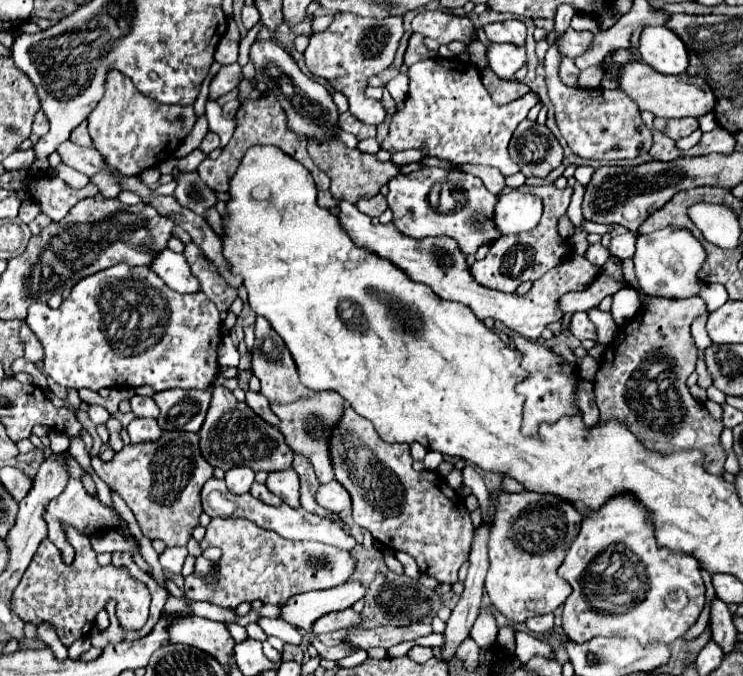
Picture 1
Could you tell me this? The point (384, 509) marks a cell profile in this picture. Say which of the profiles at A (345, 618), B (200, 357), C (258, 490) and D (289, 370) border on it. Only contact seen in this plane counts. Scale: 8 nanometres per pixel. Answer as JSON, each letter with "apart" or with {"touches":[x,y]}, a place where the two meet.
{"A":"apart","B":"apart","C":"apart","D":{"touches":[330,444]}}

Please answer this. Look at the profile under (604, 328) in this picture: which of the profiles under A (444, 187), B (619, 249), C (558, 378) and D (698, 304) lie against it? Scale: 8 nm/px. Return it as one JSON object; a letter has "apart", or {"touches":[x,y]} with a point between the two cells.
{"A":"apart","B":"apart","C":"apart","D":{"touches":[615,336]}}

